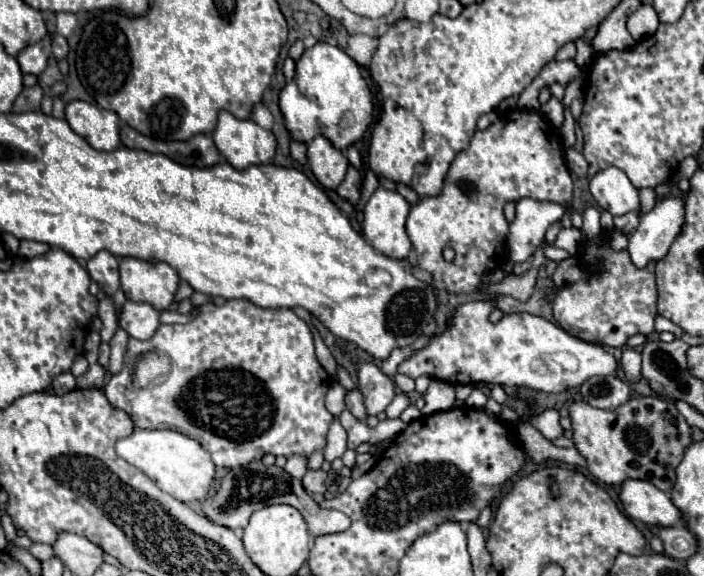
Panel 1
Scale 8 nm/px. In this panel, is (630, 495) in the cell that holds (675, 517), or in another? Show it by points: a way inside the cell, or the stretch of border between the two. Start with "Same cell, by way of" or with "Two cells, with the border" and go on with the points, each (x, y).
Same cell, by way of (651, 516), (644, 513), (634, 498)

